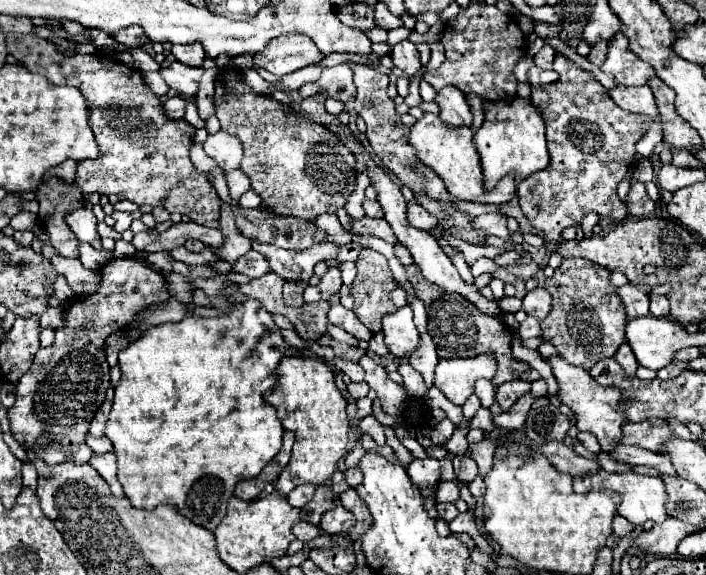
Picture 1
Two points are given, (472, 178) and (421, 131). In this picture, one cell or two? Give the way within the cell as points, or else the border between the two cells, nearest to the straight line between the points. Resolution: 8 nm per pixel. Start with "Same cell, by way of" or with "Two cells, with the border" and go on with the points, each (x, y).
Same cell, by way of (457, 153), (442, 150)

